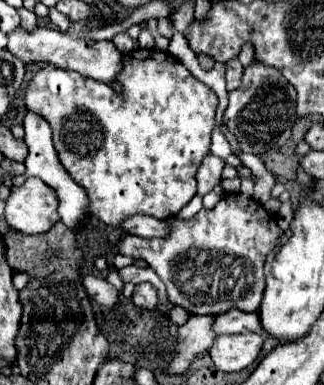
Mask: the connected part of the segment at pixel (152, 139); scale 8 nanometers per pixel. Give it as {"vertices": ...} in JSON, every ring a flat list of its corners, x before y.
{"vertices":[[133,50,123,62,125,66,115,78,123,86,121,94,113,92,105,82,55,66,41,68,25,90,27,108,41,114,53,128,53,142,61,164,69,176,87,190,93,216,109,226,117,226,131,214,147,214,165,220,181,212,197,192,195,174,209,152,217,108,213,90,195,80,169,52]]}

